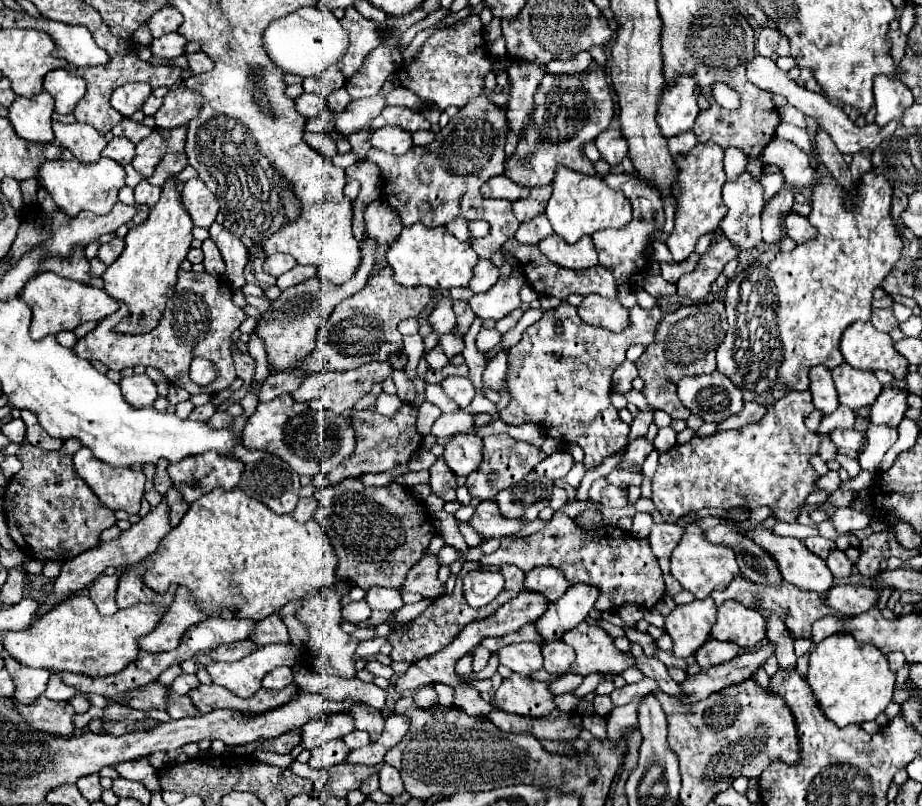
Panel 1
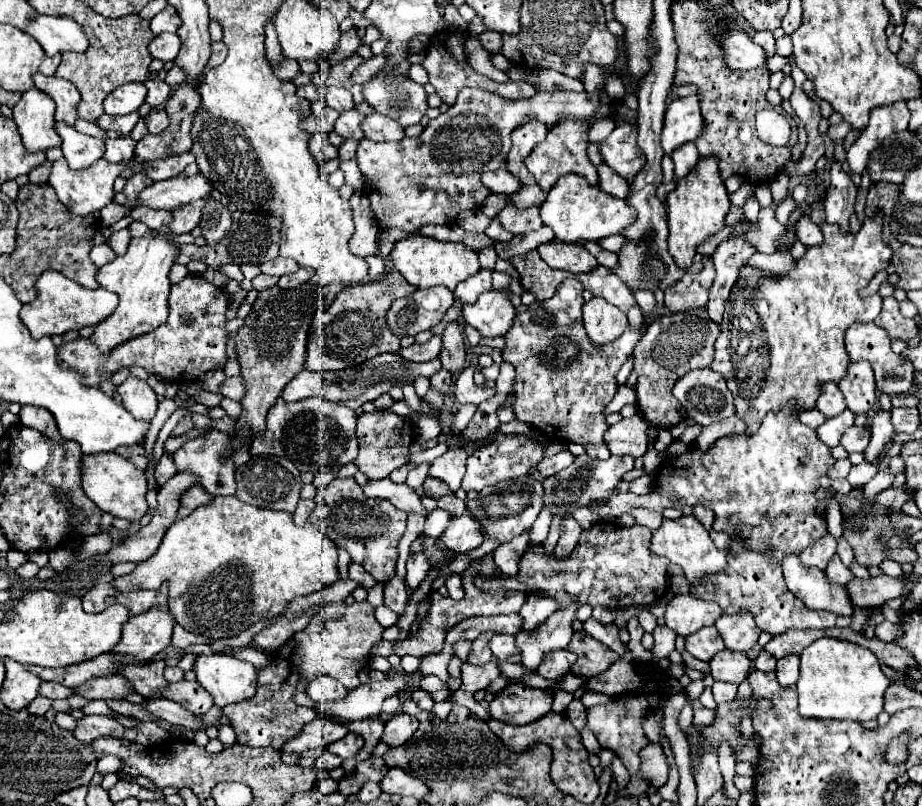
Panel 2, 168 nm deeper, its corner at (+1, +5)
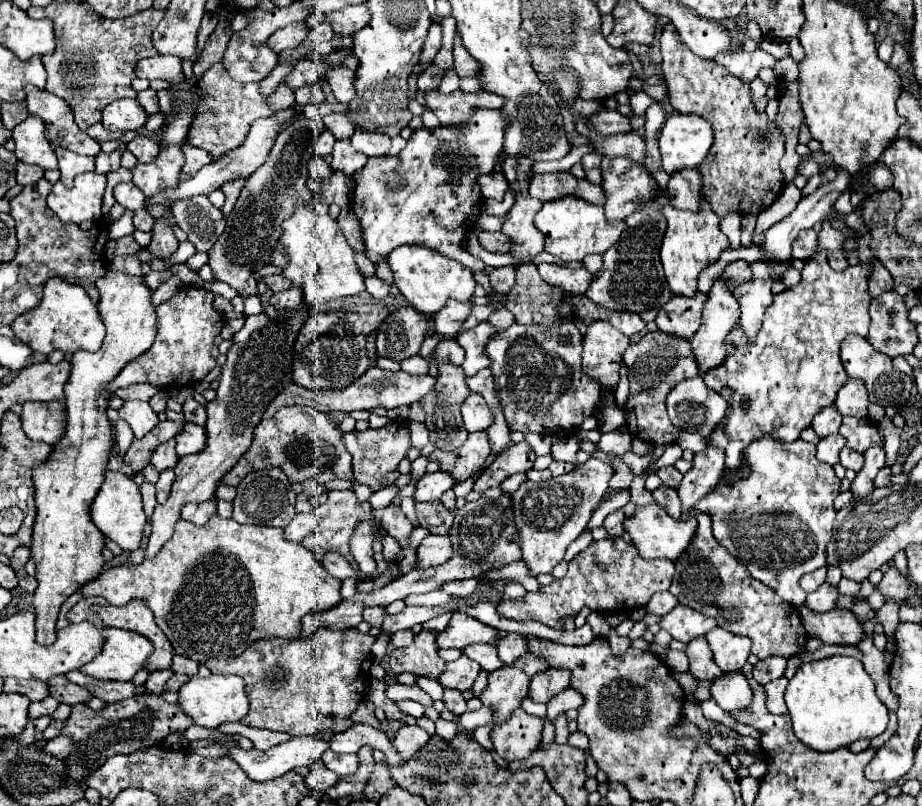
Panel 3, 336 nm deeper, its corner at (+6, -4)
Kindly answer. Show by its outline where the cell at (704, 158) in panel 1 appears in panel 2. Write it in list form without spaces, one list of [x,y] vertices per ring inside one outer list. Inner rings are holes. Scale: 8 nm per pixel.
[[[714,156],[700,158],[696,168],[678,182],[676,190],[672,190],[666,196],[666,204],[668,204],[668,226],[670,226],[668,250],[680,268],[690,268],[694,262],[696,248],[706,238],[724,228],[724,220],[730,210],[730,198],[726,186],[718,176],[718,160]]]

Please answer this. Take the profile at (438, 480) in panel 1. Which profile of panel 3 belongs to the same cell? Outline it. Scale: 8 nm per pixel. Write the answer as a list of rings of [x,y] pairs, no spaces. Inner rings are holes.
[[[425,501],[425,503],[415,503],[417,517],[421,527],[429,529],[431,533],[449,533],[453,525],[453,513],[441,503],[441,501]]]

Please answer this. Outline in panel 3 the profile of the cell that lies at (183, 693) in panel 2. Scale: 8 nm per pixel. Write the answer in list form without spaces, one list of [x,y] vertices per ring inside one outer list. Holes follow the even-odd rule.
[[[143,693],[141,697],[109,703],[107,711],[101,713],[91,711],[87,705],[75,705],[63,729],[63,733],[71,735],[77,745],[75,753],[65,759],[69,763],[69,773],[73,779],[79,779],[85,785],[85,773],[89,773],[89,769],[97,769],[97,765],[101,765],[101,761],[105,761],[107,757],[153,747],[169,733],[183,731],[191,725],[193,719],[189,719],[189,715],[183,713],[177,703],[167,703],[161,695],[153,693]]]

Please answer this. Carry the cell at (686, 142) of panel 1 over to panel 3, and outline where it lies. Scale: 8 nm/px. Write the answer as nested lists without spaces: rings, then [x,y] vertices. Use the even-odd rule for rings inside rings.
[[[681,169],[673,173],[669,185],[669,203],[677,209],[697,209],[697,201],[701,201],[701,175],[697,169]]]

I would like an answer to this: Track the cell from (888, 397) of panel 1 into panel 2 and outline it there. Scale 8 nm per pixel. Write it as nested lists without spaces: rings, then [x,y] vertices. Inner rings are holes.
[[[878,410],[872,418],[872,426],[870,426],[870,444],[864,452],[864,462],[868,464],[876,464],[878,458],[884,454],[884,450],[888,448],[888,444],[892,442],[894,436],[894,426],[890,422],[890,412]]]

